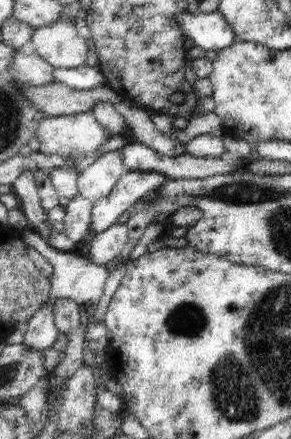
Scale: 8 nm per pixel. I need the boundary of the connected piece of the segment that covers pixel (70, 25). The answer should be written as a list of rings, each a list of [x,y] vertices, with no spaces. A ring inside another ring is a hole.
[[[62,19],[54,21],[49,25],[36,27],[33,30],[33,35],[30,40],[36,50],[35,54],[39,55],[45,62],[49,63],[54,68],[77,69],[78,67],[85,66],[87,63],[89,46],[87,42],[79,36],[73,21]]]

